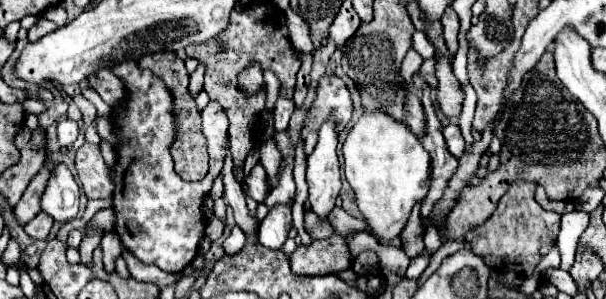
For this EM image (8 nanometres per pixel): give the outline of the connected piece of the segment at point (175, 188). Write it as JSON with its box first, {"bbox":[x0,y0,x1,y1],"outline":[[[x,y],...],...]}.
{"bbox":[111,60,229,272],"outline":[[[123,60],[111,70],[123,82],[125,92],[127,92],[127,100],[113,108],[115,124],[111,124],[113,134],[115,134],[115,150],[117,150],[117,164],[111,168],[111,180],[115,184],[115,192],[113,192],[113,210],[117,216],[115,232],[121,240],[121,244],[143,264],[155,264],[165,272],[181,272],[199,254],[199,242],[205,236],[207,216],[201,212],[201,206],[203,206],[203,200],[209,196],[213,182],[225,164],[227,142],[229,142],[229,138],[227,138],[227,130],[229,130],[227,114],[223,114],[225,110],[217,100],[211,100],[203,108],[203,114],[201,114],[203,134],[209,142],[209,158],[211,158],[209,172],[199,182],[185,182],[173,170],[173,156],[169,152],[171,144],[177,140],[177,130],[175,130],[177,126],[175,126],[173,96],[167,90],[165,82],[159,80],[151,70],[141,70],[137,66],[137,62],[133,62],[133,60]]]}

